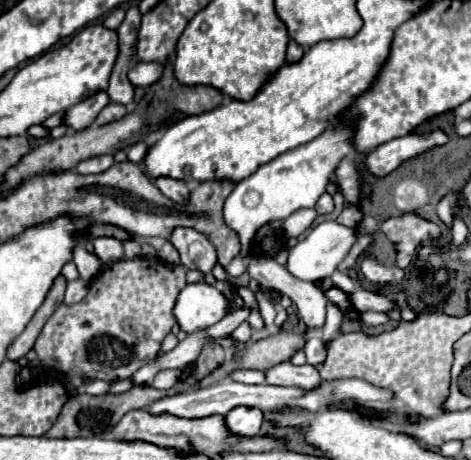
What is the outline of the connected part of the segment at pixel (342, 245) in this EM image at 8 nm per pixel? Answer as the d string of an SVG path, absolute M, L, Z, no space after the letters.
M326 221L326 223L320 223L316 225L310 235L304 239L304 241L298 241L292 249L290 249L290 255L288 255L288 273L294 275L296 279L302 279L302 281L322 281L326 277L330 277L338 263L346 257L346 253L350 251L352 243L356 239L356 231L354 229L348 229L344 225L338 225L334 221Z

